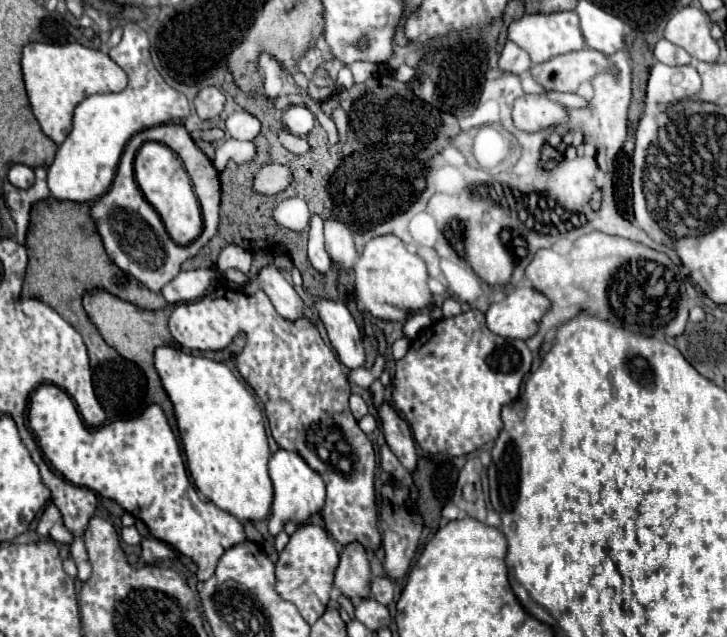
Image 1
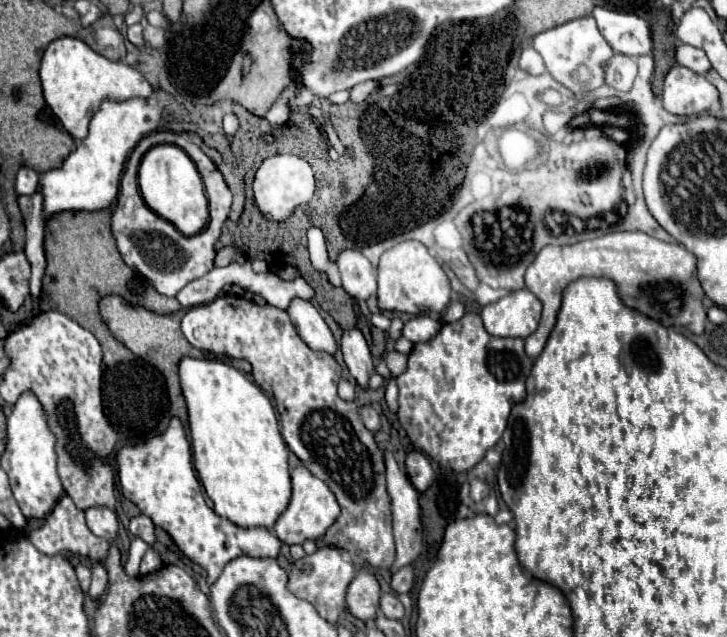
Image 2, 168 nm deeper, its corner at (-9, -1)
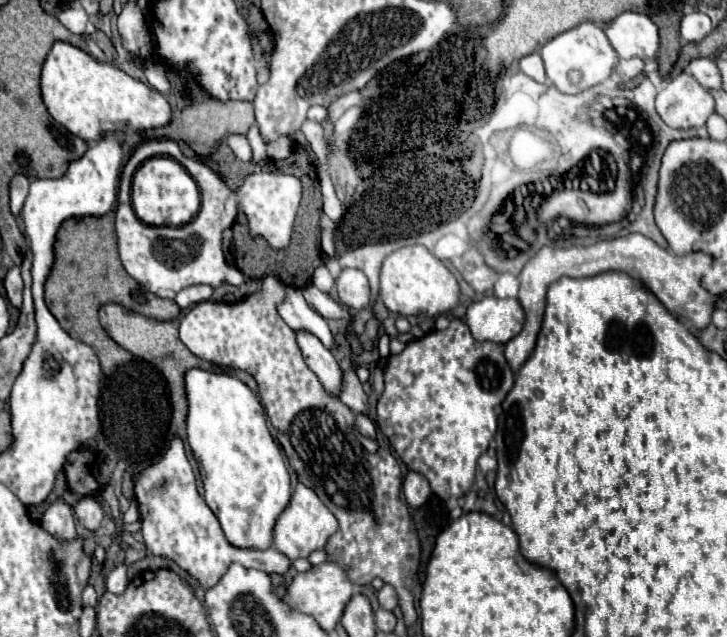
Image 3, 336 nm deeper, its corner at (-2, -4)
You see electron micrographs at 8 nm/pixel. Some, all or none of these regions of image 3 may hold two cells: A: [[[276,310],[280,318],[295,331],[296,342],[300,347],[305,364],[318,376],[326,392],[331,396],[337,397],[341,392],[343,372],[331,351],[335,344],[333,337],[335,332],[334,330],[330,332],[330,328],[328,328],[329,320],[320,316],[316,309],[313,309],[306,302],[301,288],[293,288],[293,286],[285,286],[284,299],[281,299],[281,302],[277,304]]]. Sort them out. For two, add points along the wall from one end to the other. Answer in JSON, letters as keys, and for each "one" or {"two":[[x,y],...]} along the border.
{"A":{"two":[[295,331],[297,329],[310,331],[330,349]]}}

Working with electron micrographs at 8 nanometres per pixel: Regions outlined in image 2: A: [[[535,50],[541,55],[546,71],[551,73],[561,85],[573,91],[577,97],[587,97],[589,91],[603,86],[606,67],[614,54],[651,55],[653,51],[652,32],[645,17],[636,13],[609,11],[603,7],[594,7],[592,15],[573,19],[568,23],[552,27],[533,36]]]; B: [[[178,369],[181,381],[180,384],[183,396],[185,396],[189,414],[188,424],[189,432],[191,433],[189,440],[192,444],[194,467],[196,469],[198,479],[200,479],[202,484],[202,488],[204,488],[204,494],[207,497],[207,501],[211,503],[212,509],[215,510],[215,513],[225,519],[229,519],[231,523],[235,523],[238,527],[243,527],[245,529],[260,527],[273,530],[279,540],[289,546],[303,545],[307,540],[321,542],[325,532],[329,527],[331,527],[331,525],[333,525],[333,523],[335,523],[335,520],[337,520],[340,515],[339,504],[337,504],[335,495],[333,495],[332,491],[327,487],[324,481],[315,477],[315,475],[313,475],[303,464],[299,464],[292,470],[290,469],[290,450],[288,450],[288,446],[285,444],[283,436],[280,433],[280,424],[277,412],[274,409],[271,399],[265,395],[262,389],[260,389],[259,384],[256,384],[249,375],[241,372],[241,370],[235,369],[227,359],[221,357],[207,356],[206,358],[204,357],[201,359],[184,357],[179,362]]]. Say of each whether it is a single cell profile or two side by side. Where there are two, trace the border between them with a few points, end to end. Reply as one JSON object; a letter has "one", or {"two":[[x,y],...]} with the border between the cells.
{"A":{"two":[[592,15],[600,34],[614,53]]},"B":{"two":[[290,469],[291,495],[288,504],[274,522],[273,529]]}}

